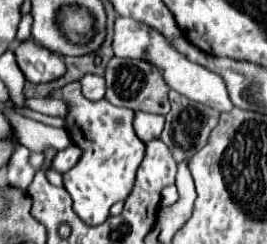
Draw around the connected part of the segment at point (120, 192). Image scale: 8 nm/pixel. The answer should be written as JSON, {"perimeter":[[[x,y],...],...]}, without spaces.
{"perimeter":[[[72,82],[58,92],[70,106],[66,130],[72,142],[82,148],[82,160],[63,174],[64,188],[70,192],[74,212],[90,226],[102,224],[114,202],[126,200],[132,192],[136,170],[144,156],[144,142],[132,130],[132,110],[116,108],[108,100],[90,102],[80,92],[80,82]]]}

